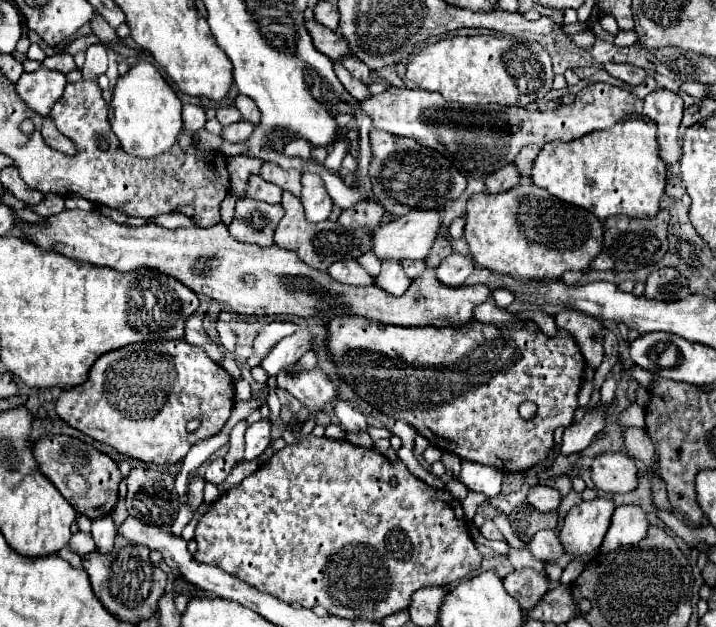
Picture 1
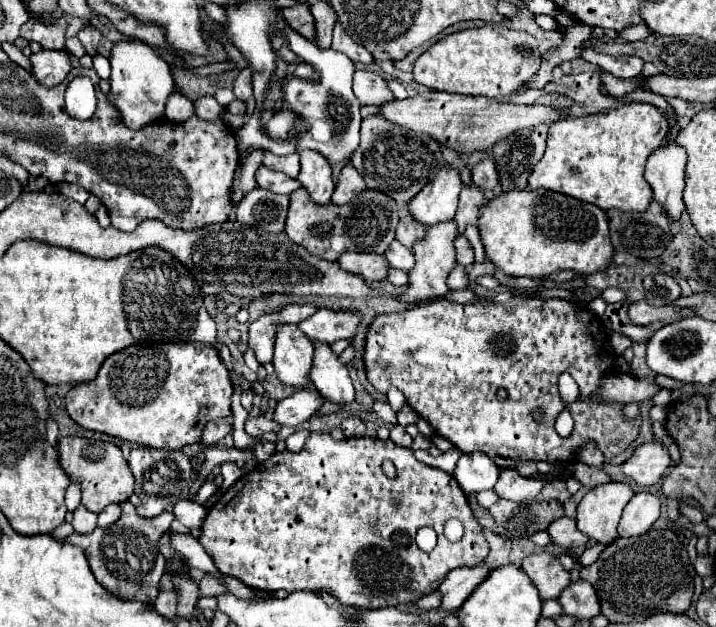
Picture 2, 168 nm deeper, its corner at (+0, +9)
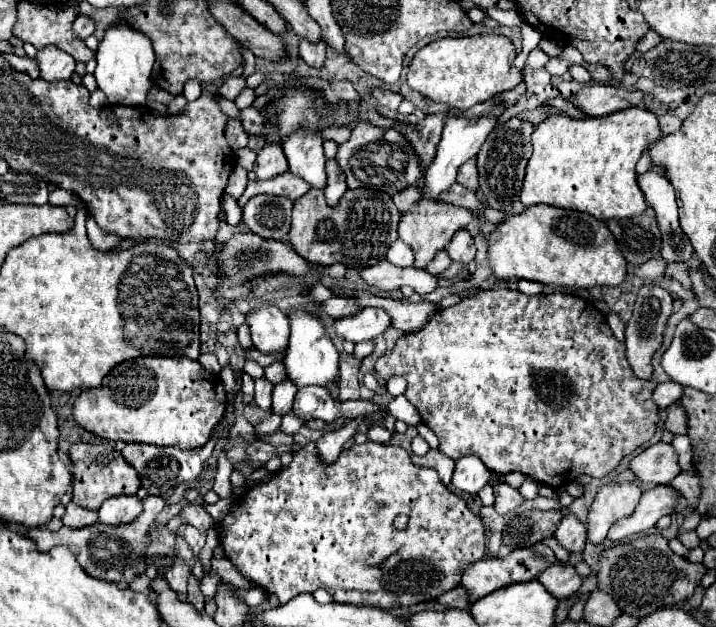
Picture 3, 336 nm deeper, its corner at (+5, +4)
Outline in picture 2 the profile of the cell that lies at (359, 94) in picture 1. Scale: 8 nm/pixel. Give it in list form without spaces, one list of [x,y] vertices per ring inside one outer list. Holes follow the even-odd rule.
[[[356,70],[354,72],[354,94],[360,104],[382,104],[394,100],[394,94],[388,90],[386,80],[374,70]]]

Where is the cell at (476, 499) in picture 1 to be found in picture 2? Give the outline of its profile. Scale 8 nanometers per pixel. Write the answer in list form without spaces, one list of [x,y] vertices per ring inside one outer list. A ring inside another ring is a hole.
[[[510,468],[510,470],[500,472],[500,478],[494,486],[494,492],[500,498],[522,502],[522,500],[534,500],[542,488],[544,488],[544,480],[534,478],[534,476],[526,478],[522,474],[518,474],[518,470]]]

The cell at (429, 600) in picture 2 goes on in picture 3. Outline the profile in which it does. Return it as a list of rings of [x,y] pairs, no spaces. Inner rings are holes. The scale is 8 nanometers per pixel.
[[[455,587],[443,593],[437,601],[445,607],[457,607],[457,609],[469,609],[469,605],[473,605],[473,601],[469,599],[469,593],[463,587]]]

